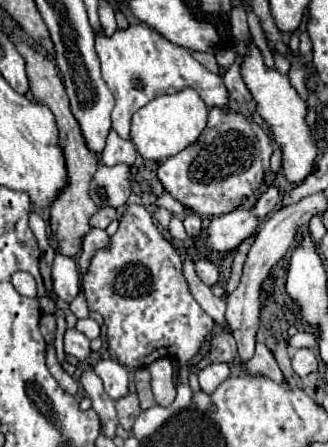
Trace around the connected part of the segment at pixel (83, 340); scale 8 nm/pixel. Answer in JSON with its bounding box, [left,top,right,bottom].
[64,328,90,360]

